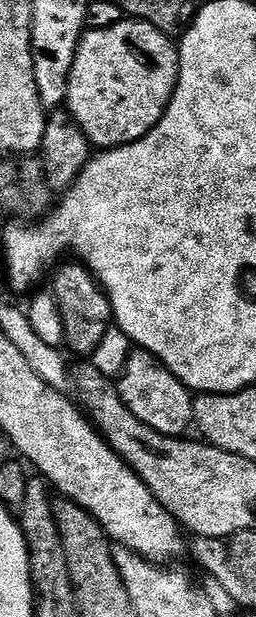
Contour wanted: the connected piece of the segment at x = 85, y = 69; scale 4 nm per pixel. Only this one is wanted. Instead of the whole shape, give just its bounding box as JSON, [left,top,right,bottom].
[66,19,179,150]

